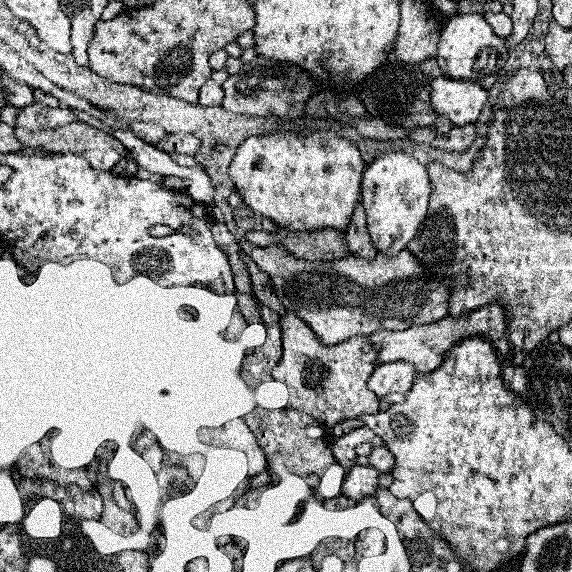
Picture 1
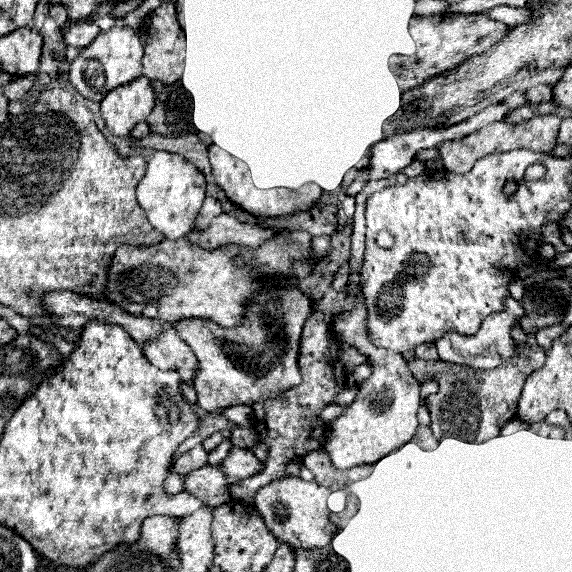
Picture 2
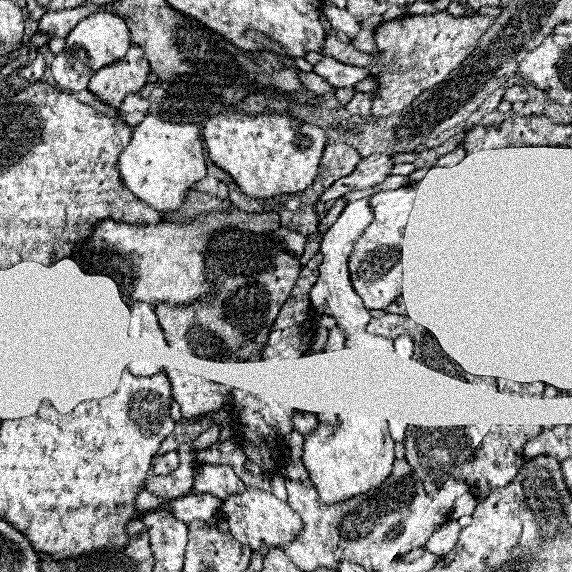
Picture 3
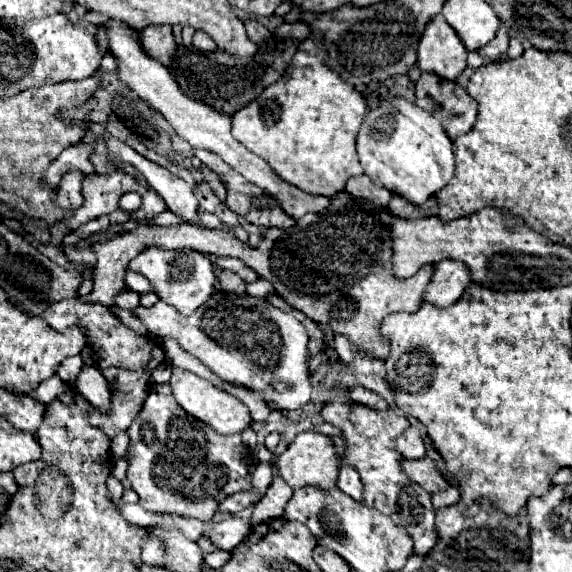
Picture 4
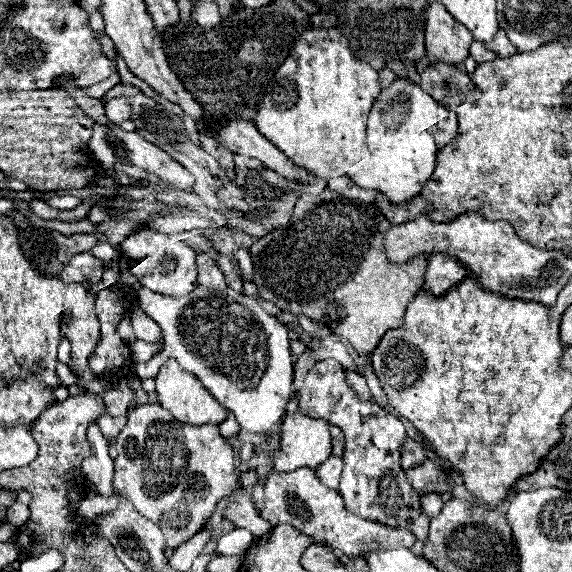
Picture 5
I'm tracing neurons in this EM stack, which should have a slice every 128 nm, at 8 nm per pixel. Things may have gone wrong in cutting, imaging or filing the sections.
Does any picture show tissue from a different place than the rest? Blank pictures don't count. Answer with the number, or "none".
none

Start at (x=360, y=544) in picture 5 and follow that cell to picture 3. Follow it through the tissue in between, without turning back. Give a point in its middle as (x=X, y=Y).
(x=216, y=556)

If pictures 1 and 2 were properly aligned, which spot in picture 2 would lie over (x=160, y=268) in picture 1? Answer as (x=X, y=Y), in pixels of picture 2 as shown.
(x=419, y=275)

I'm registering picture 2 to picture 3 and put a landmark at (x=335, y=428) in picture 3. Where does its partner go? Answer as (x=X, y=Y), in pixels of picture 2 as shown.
(x=365, y=396)

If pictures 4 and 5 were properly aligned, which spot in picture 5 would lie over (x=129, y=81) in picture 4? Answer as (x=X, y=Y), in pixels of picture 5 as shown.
(x=142, y=78)

